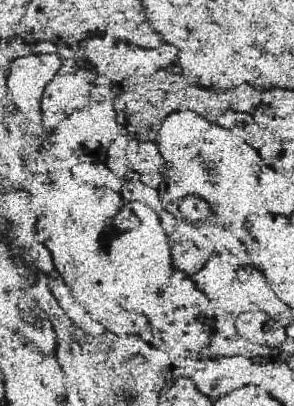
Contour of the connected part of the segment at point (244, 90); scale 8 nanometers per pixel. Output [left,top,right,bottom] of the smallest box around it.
[230,85,262,113]

